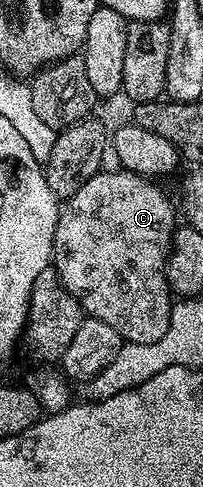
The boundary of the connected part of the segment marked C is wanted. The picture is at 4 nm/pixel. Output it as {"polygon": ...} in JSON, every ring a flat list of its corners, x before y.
{"polygon":[[99,171,96,175,92,175,92,179,88,179,81,185,71,197,65,198,64,208,58,214,58,222,56,223,56,231,54,232,54,256,52,258,52,267,58,273,58,278,62,280,62,286,69,291,82,305,83,314,100,319,104,323,108,323,108,327,115,329,121,335,123,342,135,345,136,343,156,343,156,339,160,339,160,335,164,335,164,331,168,331,168,323,170,322,170,311,172,308,172,292,169,283,166,281,166,262,171,253,171,241,176,230,176,222,174,223,174,209,176,213,176,205,166,198,166,193,161,189,161,184,155,183,151,178,144,177,140,173,128,173,125,171,117,171,118,173,106,173,107,171]]}

